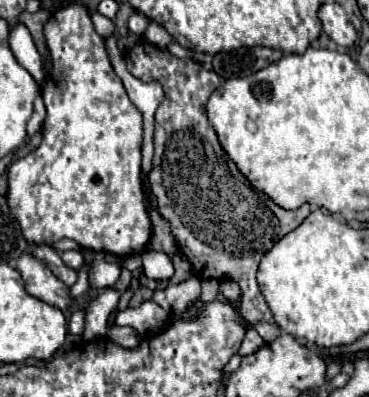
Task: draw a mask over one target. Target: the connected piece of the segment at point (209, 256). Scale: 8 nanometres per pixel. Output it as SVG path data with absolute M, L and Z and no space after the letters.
M139 40L125 54L125 64L135 78L143 82L155 80L163 86L165 92L165 98L155 112L155 158L153 158L153 170L149 172L149 184L151 184L151 192L157 196L159 214L171 222L175 240L179 244L179 252L183 252L183 256L191 262L193 270L203 274L205 278L221 280L229 276L229 280L237 282L243 292L241 310L239 310L241 316L249 324L259 322L263 318L263 312L267 310L267 302L255 280L257 266L265 256L265 252L277 240L281 240L285 234L289 234L303 222L303 218L309 214L309 206L303 206L301 210L295 212L287 212L279 208L263 192L257 192L249 184L249 180L237 170L237 166L231 168L227 164L227 154L221 150L217 134L205 114L205 104L211 92L221 84L221 78L213 70L193 62L191 58L189 60L175 58L169 50L163 50L147 40Z

